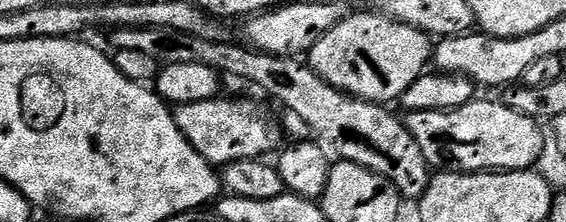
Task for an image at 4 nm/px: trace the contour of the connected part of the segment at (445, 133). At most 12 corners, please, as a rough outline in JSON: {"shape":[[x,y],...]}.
{"shape":[[499,100],[402,120],[433,170],[531,170],[541,122]]}

